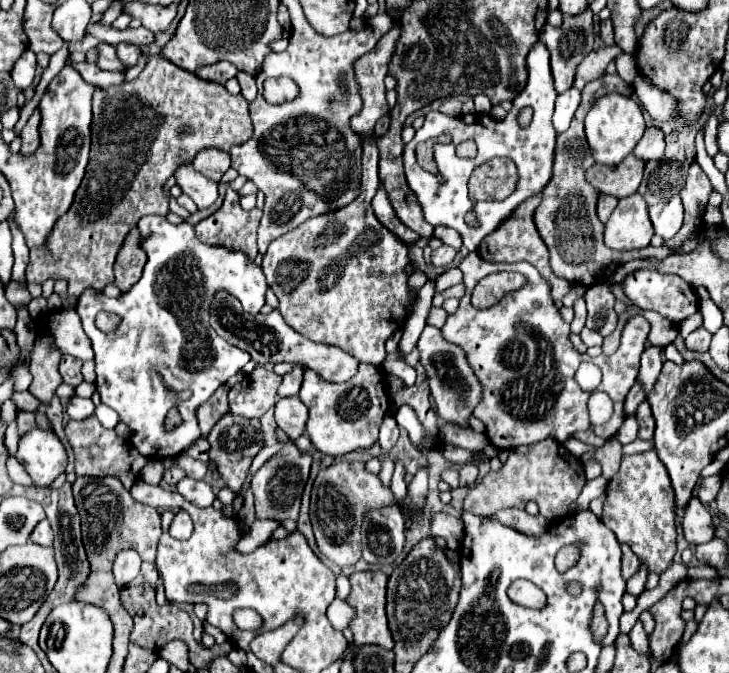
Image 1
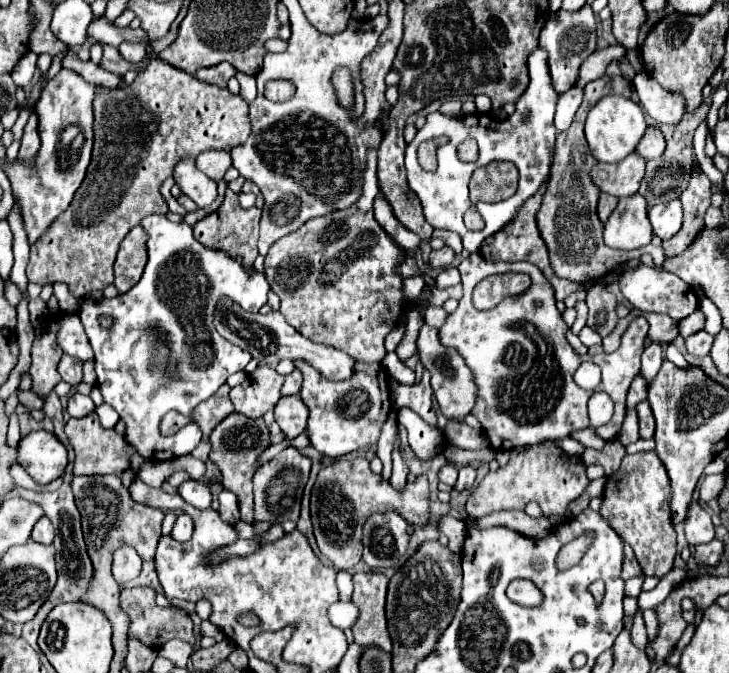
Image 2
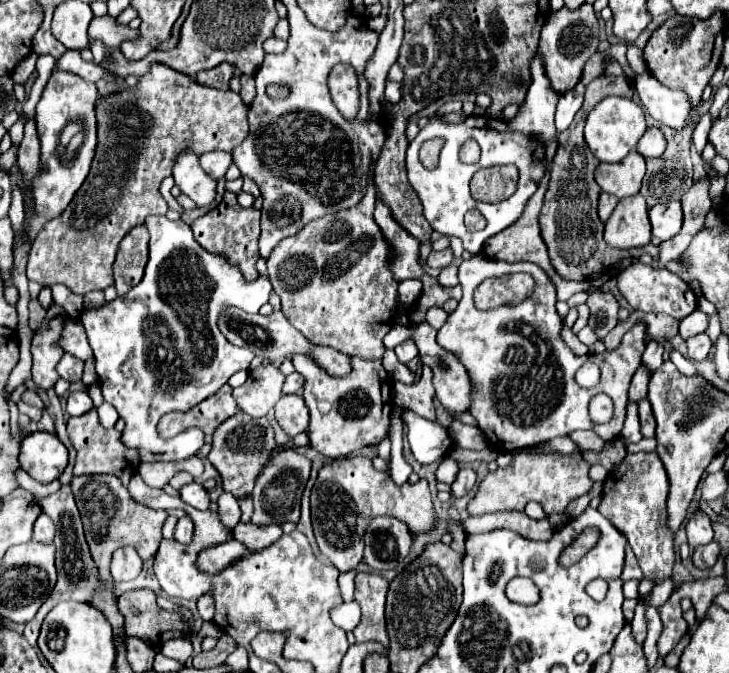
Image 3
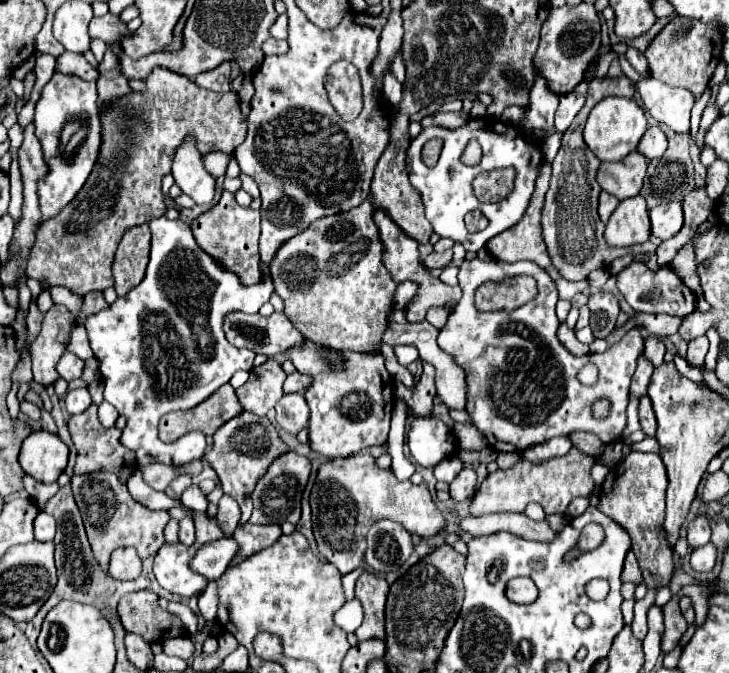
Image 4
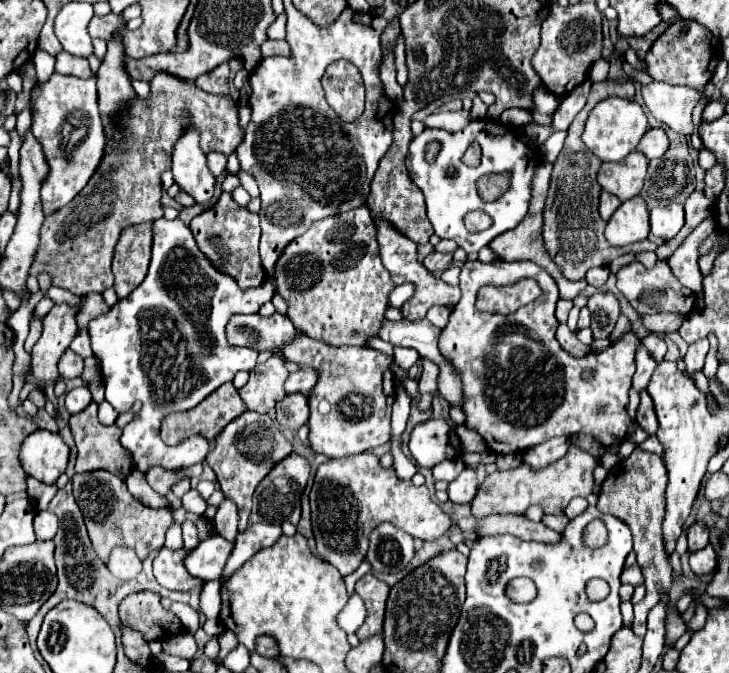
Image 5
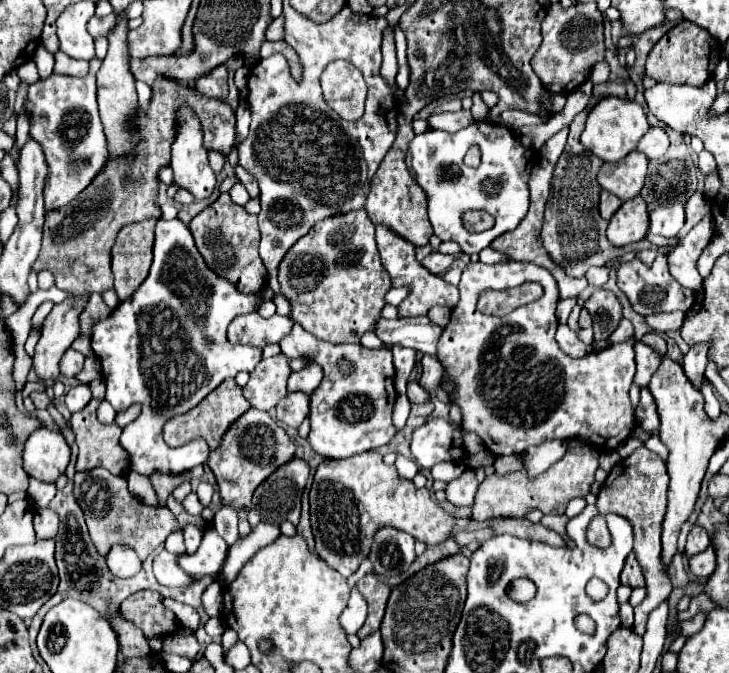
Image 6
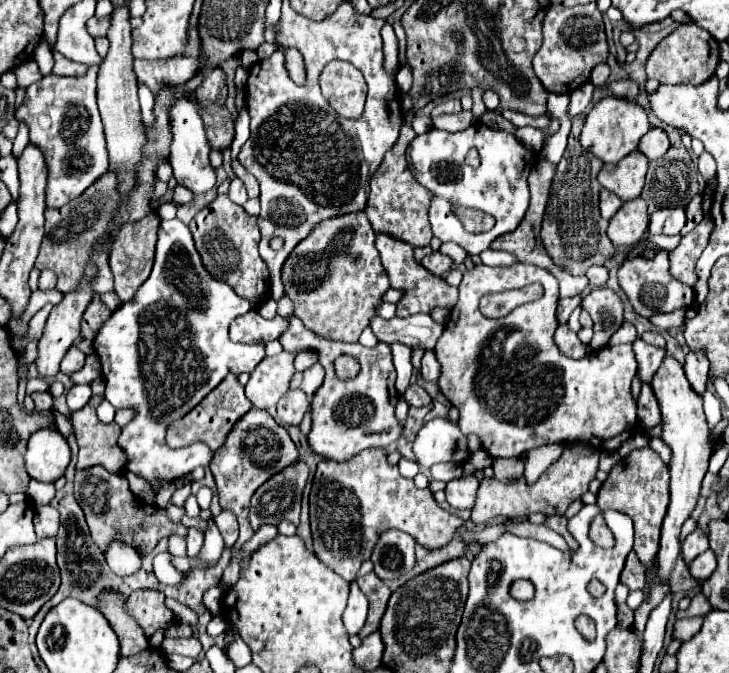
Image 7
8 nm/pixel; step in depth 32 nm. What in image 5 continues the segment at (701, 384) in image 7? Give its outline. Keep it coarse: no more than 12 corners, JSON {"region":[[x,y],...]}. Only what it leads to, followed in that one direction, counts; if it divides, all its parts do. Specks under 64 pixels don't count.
{"region":[[708,340],[690,344],[684,356],[688,376],[704,368]]}

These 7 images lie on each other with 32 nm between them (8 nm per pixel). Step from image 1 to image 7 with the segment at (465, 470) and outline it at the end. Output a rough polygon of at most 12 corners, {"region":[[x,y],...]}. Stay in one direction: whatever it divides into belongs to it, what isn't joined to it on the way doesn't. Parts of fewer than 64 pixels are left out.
{"region":[[476,476],[450,480],[446,500],[456,510],[476,502]]}

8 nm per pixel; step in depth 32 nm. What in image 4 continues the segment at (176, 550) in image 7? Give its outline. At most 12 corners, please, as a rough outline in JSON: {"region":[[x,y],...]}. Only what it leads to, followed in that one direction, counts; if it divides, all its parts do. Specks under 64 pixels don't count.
{"region":[[171,518],[164,530],[165,541],[180,543],[179,522]]}

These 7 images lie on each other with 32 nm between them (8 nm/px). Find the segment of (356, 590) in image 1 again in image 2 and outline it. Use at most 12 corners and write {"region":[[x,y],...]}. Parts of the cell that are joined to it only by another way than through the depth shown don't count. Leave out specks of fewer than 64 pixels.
{"region":[[382,572],[354,574],[352,602],[360,608],[356,644],[390,652]]}

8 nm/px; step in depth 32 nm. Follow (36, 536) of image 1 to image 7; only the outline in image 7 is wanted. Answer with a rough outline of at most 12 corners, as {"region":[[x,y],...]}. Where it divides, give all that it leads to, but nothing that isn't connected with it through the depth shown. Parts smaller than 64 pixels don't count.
{"region":[[40,506],[34,514],[38,538],[56,536],[60,514],[52,506]]}

